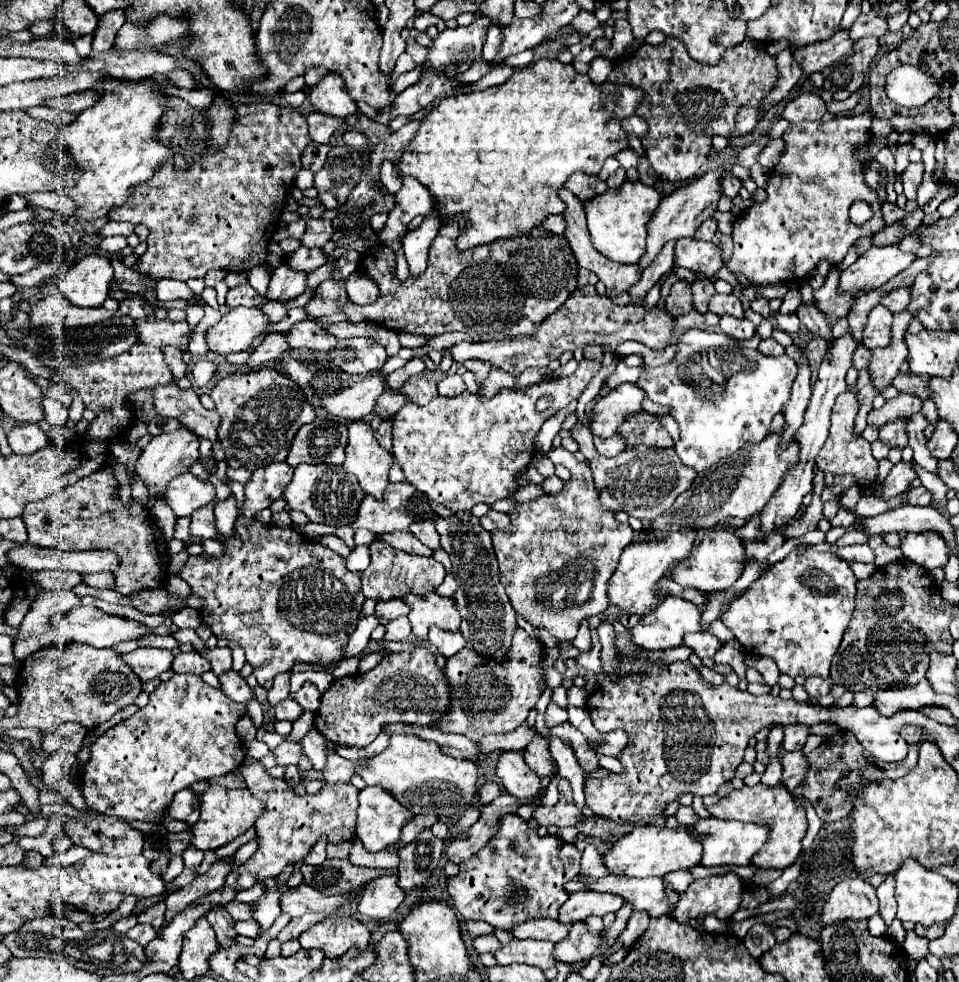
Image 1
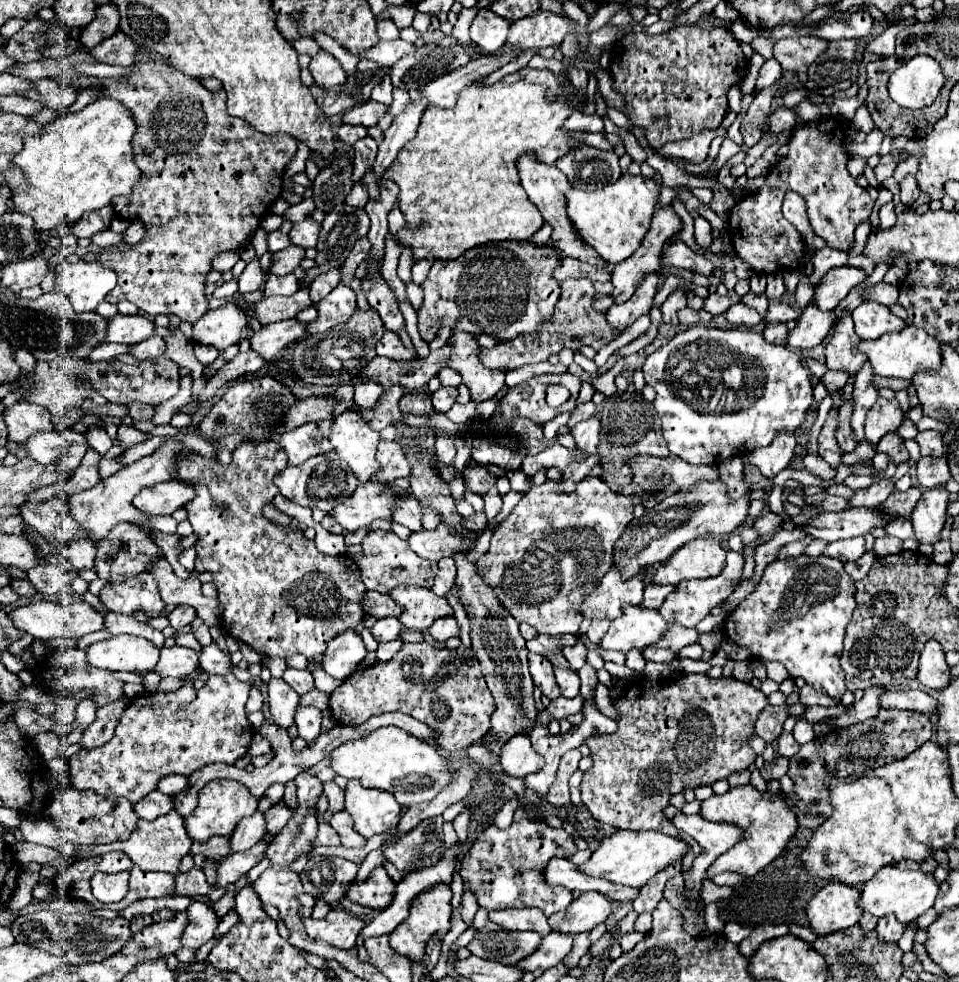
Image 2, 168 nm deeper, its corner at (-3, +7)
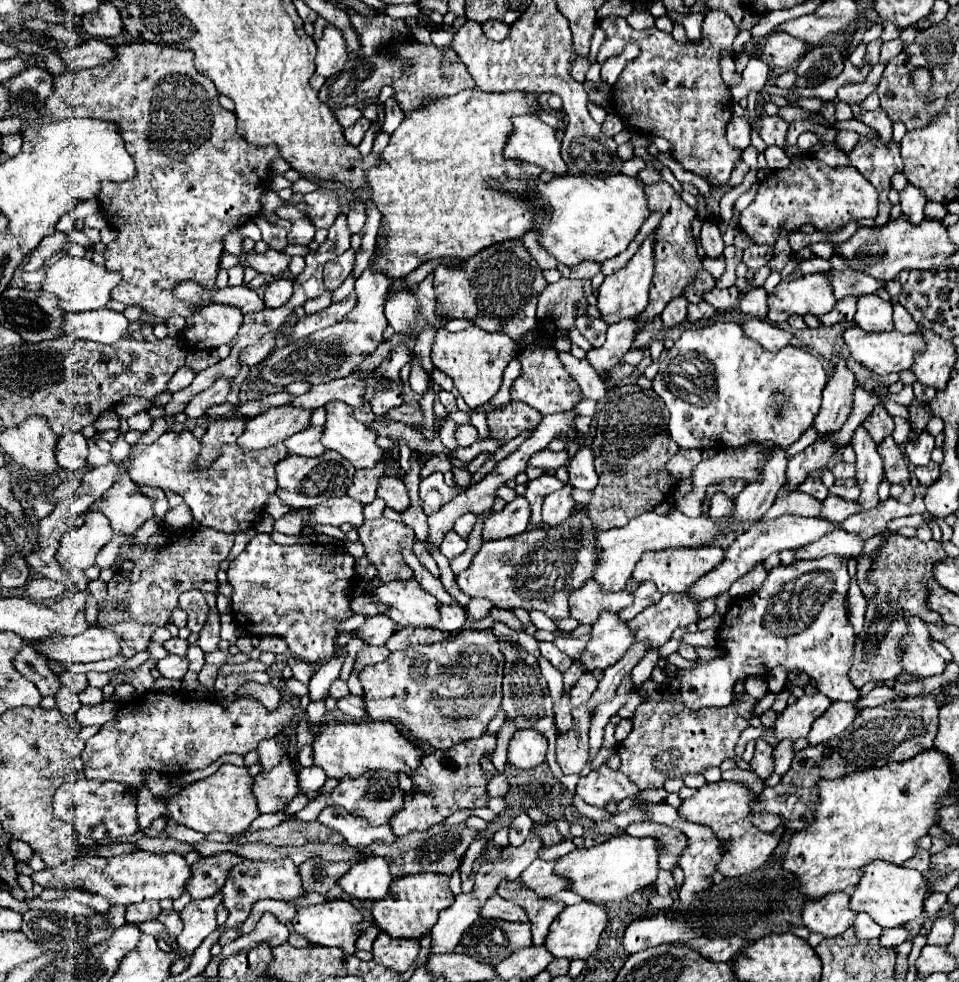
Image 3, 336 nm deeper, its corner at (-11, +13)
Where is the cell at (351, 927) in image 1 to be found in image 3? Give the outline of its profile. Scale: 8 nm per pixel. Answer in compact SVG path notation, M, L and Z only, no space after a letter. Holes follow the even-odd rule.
M328 900L324 904L314 904L306 908L296 908L292 926L296 932L304 934L310 944L340 948L346 954L356 950L354 924L362 920L362 914L348 900Z

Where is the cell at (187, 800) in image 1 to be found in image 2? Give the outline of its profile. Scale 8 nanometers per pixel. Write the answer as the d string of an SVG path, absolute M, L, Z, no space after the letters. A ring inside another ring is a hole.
M152 790L152 794L148 794L146 798L142 798L134 806L134 810L144 820L156 820L158 816L164 816L170 810L174 810L174 796L162 794L160 790Z

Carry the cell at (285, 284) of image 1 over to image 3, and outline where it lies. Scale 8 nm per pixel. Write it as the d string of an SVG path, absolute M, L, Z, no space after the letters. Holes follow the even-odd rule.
M280 278L268 284L264 292L264 304L268 308L280 308L290 300L290 296L292 296L292 282L286 278Z

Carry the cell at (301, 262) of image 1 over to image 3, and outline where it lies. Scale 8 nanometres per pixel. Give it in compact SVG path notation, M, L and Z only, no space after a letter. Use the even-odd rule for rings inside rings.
M266 250L264 254L250 254L246 258L246 266L256 270L258 274L270 274L270 276L282 276L286 274L290 264L290 256L278 250Z

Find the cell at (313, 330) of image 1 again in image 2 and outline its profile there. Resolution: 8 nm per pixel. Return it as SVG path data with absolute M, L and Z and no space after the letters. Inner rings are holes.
M292 318L292 320L262 326L252 336L252 348L264 360L272 360L272 358L276 358L276 354L282 348L286 348L286 346L290 346L290 344L294 344L294 342L306 338L306 336L308 336L308 324Z

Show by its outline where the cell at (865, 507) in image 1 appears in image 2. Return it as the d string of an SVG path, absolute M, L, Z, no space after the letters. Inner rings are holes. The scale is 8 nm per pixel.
M828 496L822 502L822 508L828 512L842 512L842 510L850 510L852 506L848 506L848 498L840 498L840 496Z

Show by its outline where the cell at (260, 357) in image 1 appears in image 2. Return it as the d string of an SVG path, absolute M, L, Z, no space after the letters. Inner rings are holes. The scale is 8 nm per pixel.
M250 348L248 352L240 352L236 358L232 358L224 368L220 368L220 370L208 380L208 386L198 394L198 400L200 400L200 402L210 400L226 382L236 380L236 378L246 376L246 374L256 374L264 364L266 364L264 358L260 358L260 354L256 354L252 348Z

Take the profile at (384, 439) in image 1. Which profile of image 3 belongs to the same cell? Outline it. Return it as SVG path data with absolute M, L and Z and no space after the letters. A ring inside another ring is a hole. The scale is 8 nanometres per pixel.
M378 462L376 468L370 470L356 470L354 474L354 484L350 486L348 494L354 496L354 500L358 500L360 504L370 504L376 498L376 484L378 478L384 474L388 462Z

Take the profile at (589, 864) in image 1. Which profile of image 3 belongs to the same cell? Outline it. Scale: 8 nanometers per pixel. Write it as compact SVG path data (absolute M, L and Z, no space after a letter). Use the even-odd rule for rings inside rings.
M566 838L566 840L558 842L558 844L552 844L552 846L542 848L542 850L540 850L540 858L544 858L544 860L558 860L558 858L566 856L568 852L572 852L574 848L576 848L576 846L572 844L572 840Z

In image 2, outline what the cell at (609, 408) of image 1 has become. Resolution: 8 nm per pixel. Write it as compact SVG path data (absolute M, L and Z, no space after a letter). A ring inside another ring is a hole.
M594 414L590 420L584 420L580 424L576 424L570 434L574 436L578 450L584 450L586 454L594 454L598 444L600 444L600 436L602 436L602 424L600 424L600 416Z

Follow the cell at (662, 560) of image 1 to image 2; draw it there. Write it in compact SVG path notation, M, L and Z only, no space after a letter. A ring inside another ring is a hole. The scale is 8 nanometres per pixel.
M612 568L602 580L600 586L584 598L582 612L592 618L618 618L622 614L624 604L640 604L644 592L646 570L632 576L630 580L622 580L620 570Z

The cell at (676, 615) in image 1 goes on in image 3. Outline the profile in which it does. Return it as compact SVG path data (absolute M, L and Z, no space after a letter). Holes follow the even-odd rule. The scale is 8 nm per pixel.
M600 612L596 624L592 624L590 640L576 660L582 664L584 672L608 668L624 656L624 652L632 646L632 640L634 632L618 620L618 614Z

